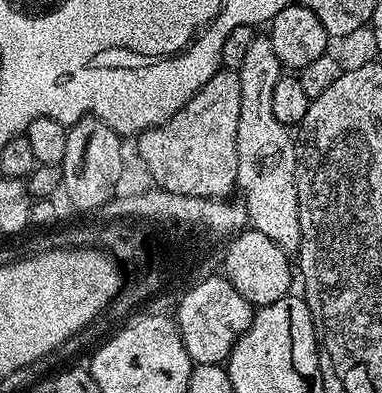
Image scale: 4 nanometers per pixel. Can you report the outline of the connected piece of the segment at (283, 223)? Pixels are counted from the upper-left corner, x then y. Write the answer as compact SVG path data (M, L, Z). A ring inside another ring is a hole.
M256 34L253 41L249 41L249 49L245 52L245 57L241 60L238 67L239 80L241 81L241 117L237 117L237 191L243 194L241 203L248 209L248 221L254 230L265 233L265 237L269 237L269 241L273 241L279 248L288 253L298 252L301 245L301 219L299 217L299 202L297 201L297 189L295 188L295 153L297 150L296 140L293 138L292 132L285 126L281 125L281 121L277 121L277 117L273 117L273 88L277 86L280 75L284 74L285 68L277 61L277 53L273 53L273 45L270 38L266 34Z

